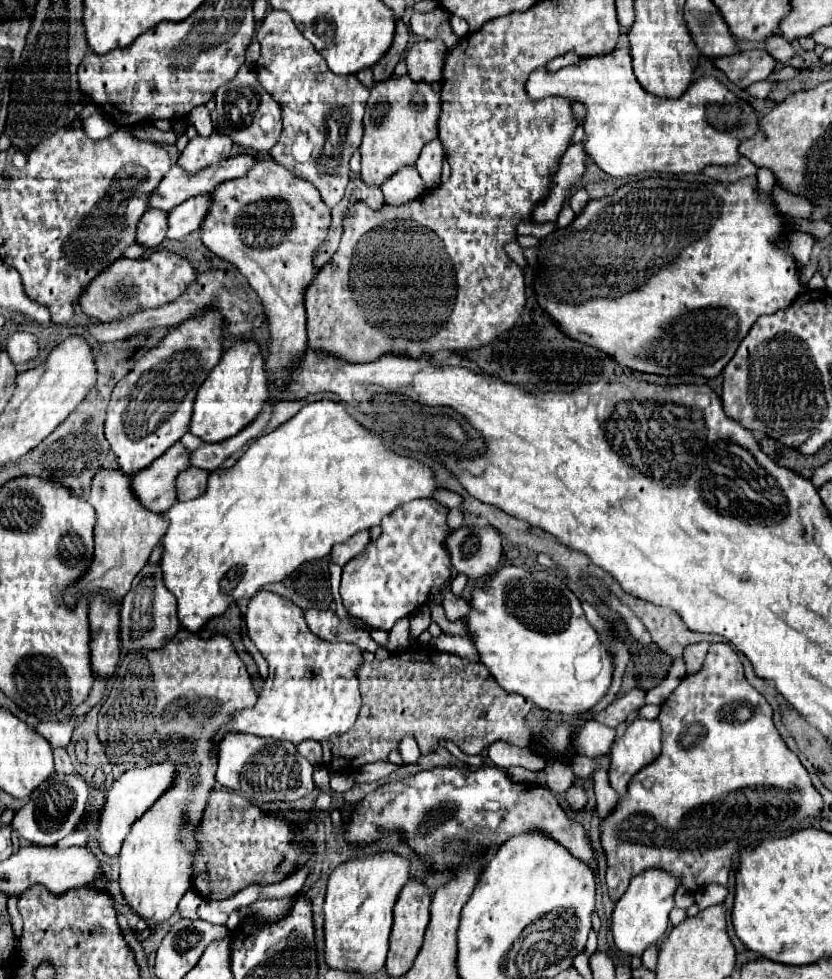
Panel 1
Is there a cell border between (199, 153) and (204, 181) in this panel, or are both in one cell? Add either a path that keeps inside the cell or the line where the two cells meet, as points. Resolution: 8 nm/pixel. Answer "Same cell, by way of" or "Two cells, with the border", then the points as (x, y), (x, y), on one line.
Two cells, with the border (177, 164), (187, 174), (193, 175), (230, 157)

